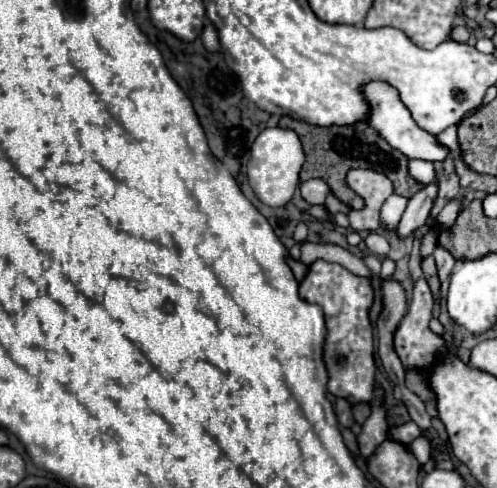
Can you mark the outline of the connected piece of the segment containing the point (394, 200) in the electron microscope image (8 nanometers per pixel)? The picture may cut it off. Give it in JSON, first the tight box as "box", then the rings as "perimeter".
{"box":[380,195,408,231],"perimeter":[[[390,195],[384,203],[382,203],[382,209],[380,209],[380,223],[386,231],[394,231],[404,209],[408,205],[408,199],[406,197],[400,197],[400,195]]]}

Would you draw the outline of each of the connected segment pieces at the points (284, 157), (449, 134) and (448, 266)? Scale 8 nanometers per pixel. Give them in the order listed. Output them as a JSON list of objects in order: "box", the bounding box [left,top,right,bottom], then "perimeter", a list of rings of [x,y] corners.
[{"box":[248,127,306,207],"perimeter":[[[280,127],[264,129],[252,145],[252,157],[248,163],[248,181],[256,197],[268,207],[286,205],[298,187],[298,175],[300,175],[304,161],[306,157],[300,145],[300,137],[296,137],[292,129],[280,129]]]},{"box":[438,127,458,151],"perimeter":[[[450,127],[450,129],[446,129],[444,133],[440,133],[440,135],[438,135],[438,141],[440,141],[442,145],[446,145],[448,149],[454,149],[454,151],[458,151],[458,139],[456,139],[456,127]]]},{"box":[432,247,456,283],"perimeter":[[[436,247],[432,255],[434,255],[434,259],[436,259],[438,277],[440,277],[440,281],[444,283],[444,281],[450,277],[450,273],[452,273],[452,269],[454,269],[454,265],[456,265],[456,259],[454,259],[446,249],[442,249],[442,247]]]}]

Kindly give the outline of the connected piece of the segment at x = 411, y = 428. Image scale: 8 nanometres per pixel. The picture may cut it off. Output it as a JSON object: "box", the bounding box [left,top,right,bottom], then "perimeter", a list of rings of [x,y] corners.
{"box":[390,421,420,445],"perimeter":[[[408,421],[404,425],[394,425],[390,427],[390,439],[402,443],[402,445],[408,445],[412,443],[416,437],[420,437],[420,429],[414,421]]]}

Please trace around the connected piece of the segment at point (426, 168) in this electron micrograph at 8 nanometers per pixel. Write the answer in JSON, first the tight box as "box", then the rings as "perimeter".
{"box":[410,159,438,183],"perimeter":[[[414,159],[414,161],[410,161],[410,175],[416,179],[416,181],[420,181],[420,183],[436,183],[438,181],[438,171],[436,171],[436,167],[434,167],[434,163],[428,163],[428,161],[418,161],[418,159]]]}

